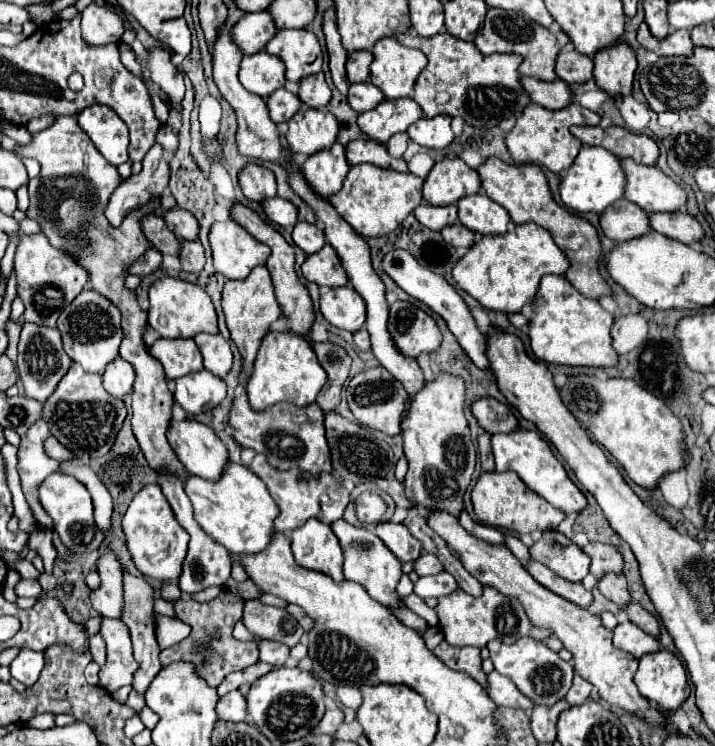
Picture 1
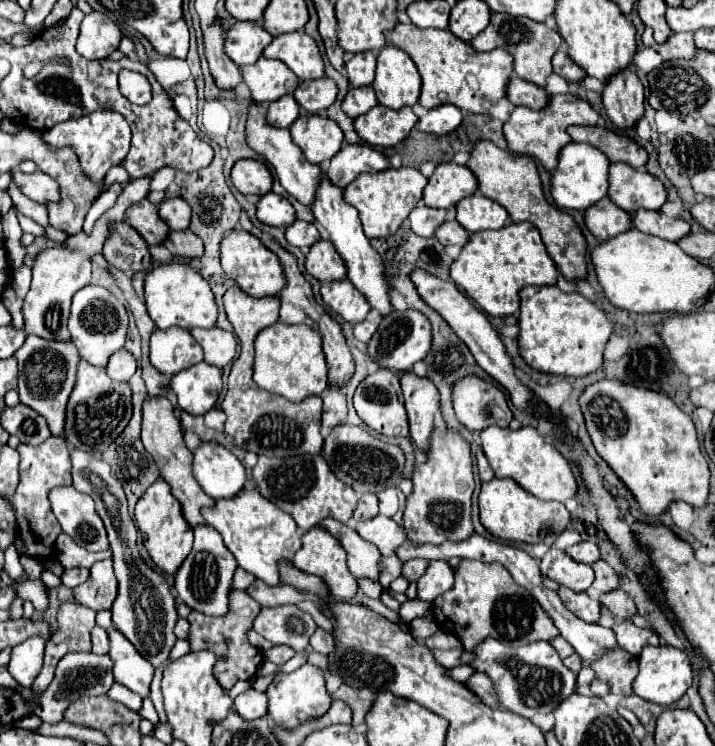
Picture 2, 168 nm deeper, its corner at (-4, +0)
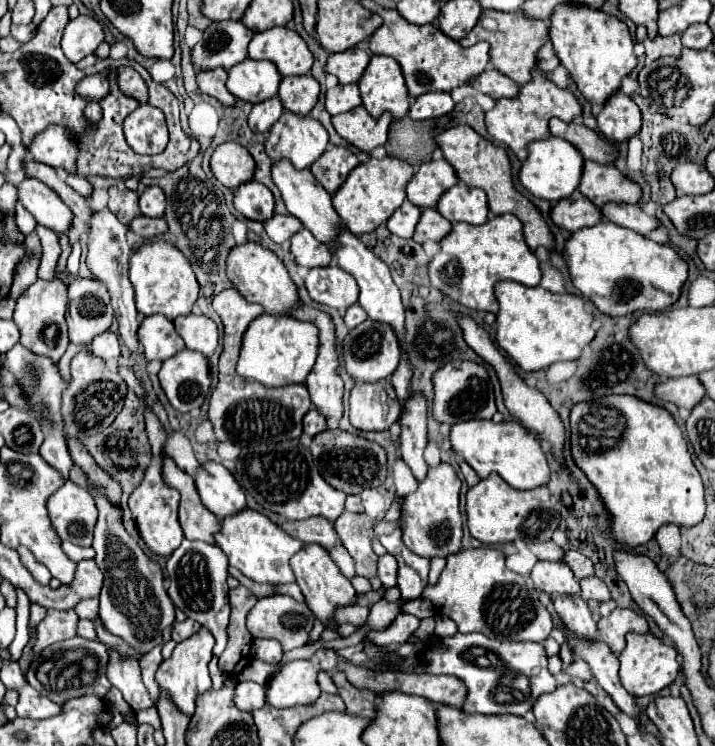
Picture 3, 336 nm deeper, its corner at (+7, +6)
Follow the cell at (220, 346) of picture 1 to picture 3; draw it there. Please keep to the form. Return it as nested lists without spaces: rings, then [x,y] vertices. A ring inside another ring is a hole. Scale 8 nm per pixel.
[[[186,314],[174,320],[176,332],[186,342],[186,348],[210,356],[218,346],[218,328],[204,314]]]

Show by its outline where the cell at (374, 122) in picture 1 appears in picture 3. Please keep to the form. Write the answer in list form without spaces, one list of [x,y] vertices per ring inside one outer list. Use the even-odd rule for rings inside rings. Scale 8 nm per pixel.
[[[362,106],[332,118],[332,126],[336,128],[336,132],[348,144],[352,144],[358,150],[364,150],[368,154],[376,146],[386,144],[390,122],[392,122],[392,116],[388,112],[382,114],[378,120],[374,120],[372,116],[368,116],[368,112]]]

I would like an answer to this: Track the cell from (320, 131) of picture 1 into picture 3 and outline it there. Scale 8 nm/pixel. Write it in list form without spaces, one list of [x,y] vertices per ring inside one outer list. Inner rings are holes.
[[[284,110],[278,122],[270,128],[264,142],[266,154],[272,162],[288,158],[294,168],[304,170],[326,150],[328,132],[312,116],[296,116]]]

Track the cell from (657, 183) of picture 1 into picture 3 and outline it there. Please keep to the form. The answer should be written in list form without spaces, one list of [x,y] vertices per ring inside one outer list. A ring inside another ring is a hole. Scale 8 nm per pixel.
[[[590,160],[584,164],[578,190],[598,208],[608,202],[636,204],[640,200],[640,186],[636,182],[624,178],[612,164],[604,166]]]

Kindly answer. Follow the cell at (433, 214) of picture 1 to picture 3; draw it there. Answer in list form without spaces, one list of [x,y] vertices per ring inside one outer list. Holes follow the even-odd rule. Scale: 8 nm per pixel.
[[[404,200],[404,204],[388,218],[386,228],[392,234],[400,236],[400,238],[412,238],[414,228],[416,228],[416,224],[420,220],[420,214],[422,214],[422,210],[418,206],[414,206],[412,202]]]

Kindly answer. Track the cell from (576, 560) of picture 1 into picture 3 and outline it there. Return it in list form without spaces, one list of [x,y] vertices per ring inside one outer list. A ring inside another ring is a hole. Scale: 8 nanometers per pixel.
[[[540,560],[532,574],[530,574],[534,588],[546,594],[560,594],[560,596],[574,596],[580,594],[578,580],[570,572],[570,568],[562,562],[548,562]]]

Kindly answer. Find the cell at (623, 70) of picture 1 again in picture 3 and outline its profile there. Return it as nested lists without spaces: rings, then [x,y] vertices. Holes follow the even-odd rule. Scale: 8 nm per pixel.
[[[618,90],[598,114],[598,128],[608,142],[628,142],[640,132],[640,108],[632,102],[630,96],[624,96]]]

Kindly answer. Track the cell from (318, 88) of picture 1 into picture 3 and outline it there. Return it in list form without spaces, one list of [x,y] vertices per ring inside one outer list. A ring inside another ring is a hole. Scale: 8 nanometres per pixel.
[[[290,76],[282,78],[278,86],[278,98],[284,110],[306,116],[318,102],[320,84],[312,76]]]

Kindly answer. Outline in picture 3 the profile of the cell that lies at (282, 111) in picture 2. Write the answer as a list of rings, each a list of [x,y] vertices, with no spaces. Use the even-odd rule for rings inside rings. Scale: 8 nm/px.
[[[268,98],[260,104],[252,106],[252,112],[248,116],[248,126],[252,132],[268,132],[272,124],[280,118],[282,114],[282,102],[280,98]]]

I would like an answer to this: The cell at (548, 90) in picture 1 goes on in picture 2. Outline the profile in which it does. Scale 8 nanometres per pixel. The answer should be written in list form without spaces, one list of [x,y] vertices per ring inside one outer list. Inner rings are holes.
[[[513,76],[507,86],[507,98],[515,106],[527,106],[531,110],[543,110],[549,102],[549,94],[545,88],[535,86],[533,82],[521,80],[517,76]]]

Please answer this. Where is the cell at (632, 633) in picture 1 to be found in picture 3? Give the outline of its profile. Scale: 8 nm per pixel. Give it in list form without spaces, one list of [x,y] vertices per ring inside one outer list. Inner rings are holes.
[[[616,608],[612,610],[608,616],[598,620],[598,634],[600,640],[608,644],[608,648],[612,648],[614,654],[620,654],[622,648],[626,646],[624,636],[628,632],[638,632],[638,634],[646,634],[648,632],[648,622],[644,616],[640,616],[634,610],[624,610],[624,608]]]

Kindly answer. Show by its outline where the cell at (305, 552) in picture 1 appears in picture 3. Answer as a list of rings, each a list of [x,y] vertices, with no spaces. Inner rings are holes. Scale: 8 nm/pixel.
[[[318,544],[304,546],[304,550],[300,550],[296,556],[292,556],[290,566],[292,566],[294,574],[296,574],[296,584],[300,586],[308,608],[314,612],[314,616],[328,630],[336,630],[338,632],[338,622],[334,620],[334,612],[338,608],[342,608],[342,606],[356,604],[356,590],[352,588],[350,580],[340,572],[340,568],[336,568],[336,564],[328,556],[328,552],[324,548],[320,548]]]

